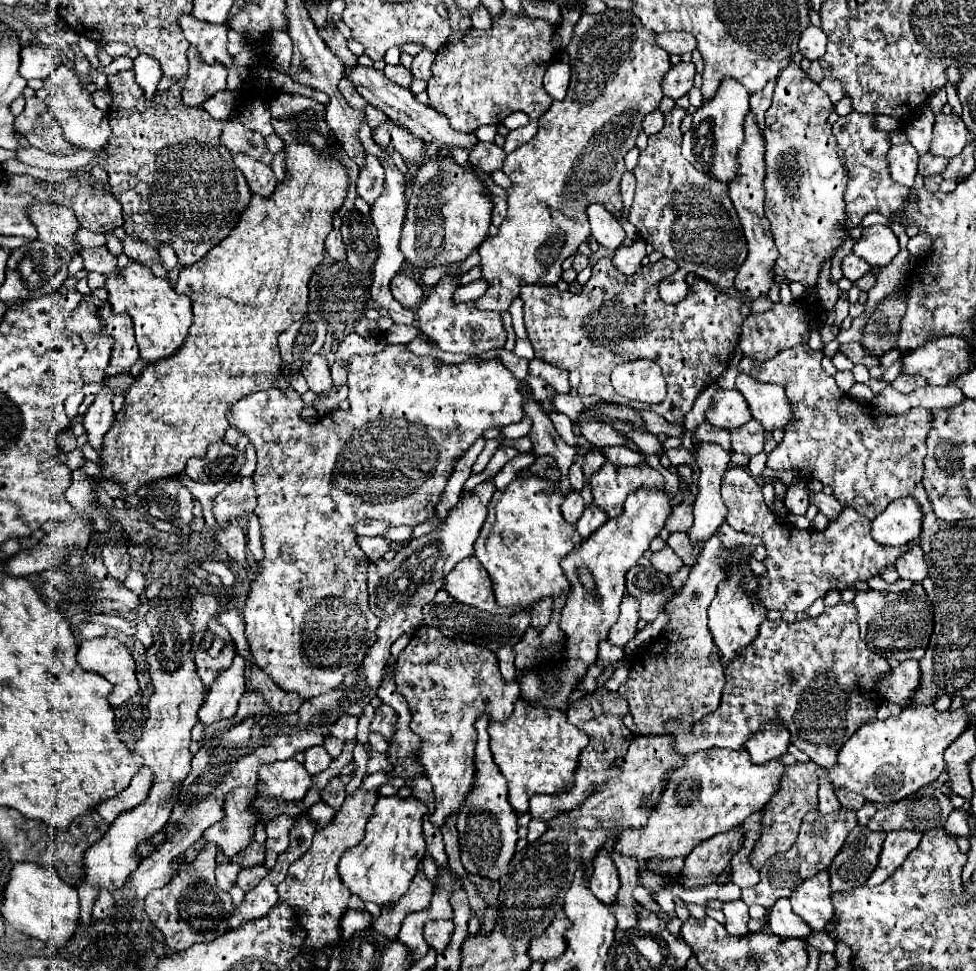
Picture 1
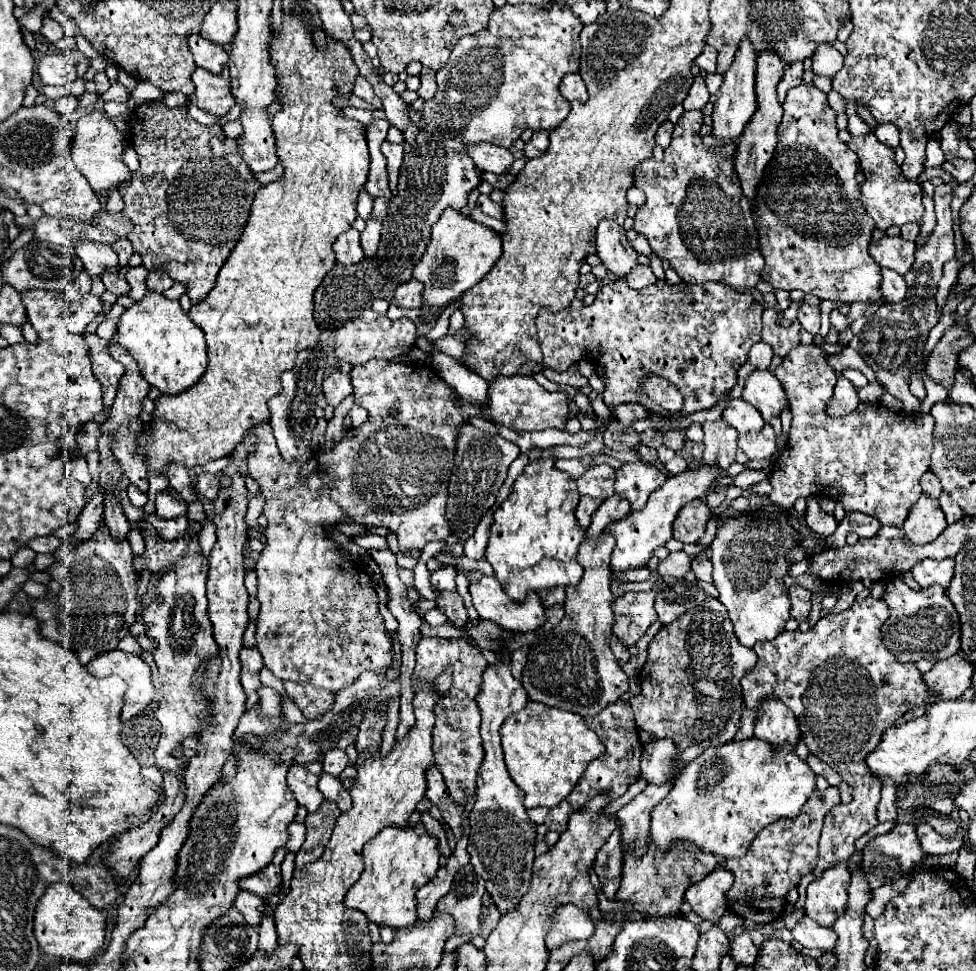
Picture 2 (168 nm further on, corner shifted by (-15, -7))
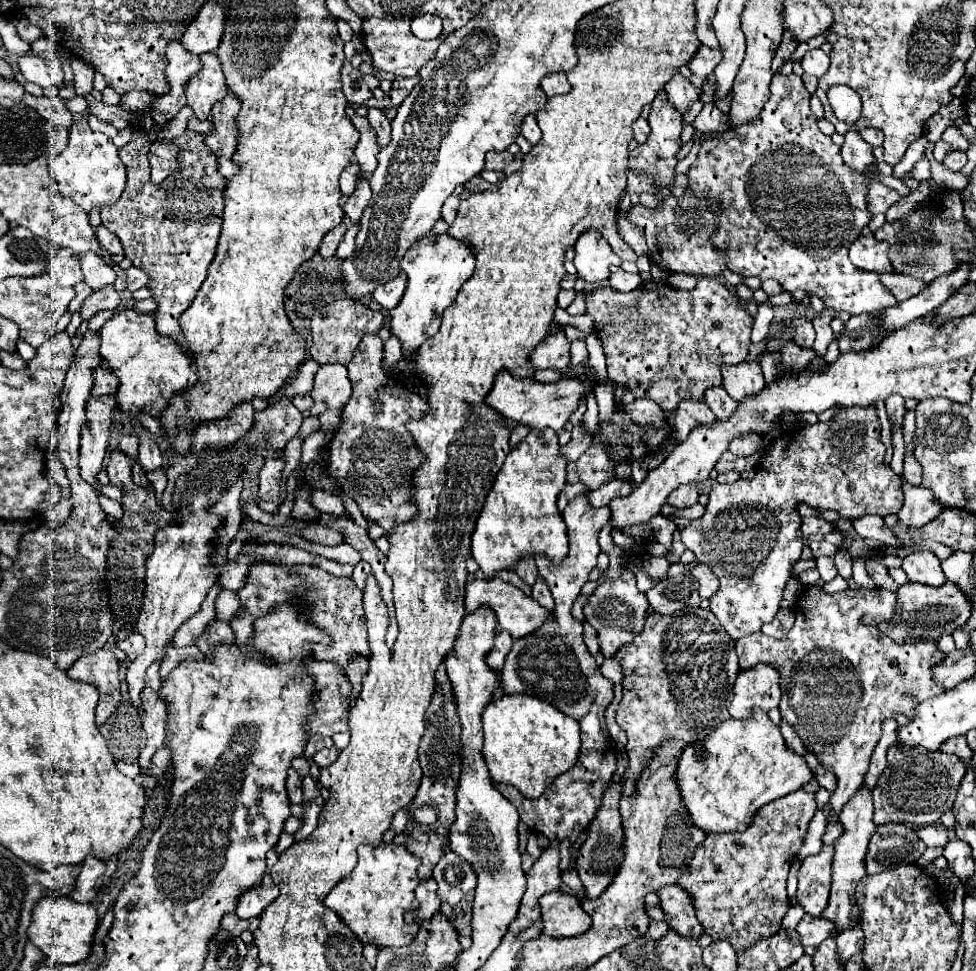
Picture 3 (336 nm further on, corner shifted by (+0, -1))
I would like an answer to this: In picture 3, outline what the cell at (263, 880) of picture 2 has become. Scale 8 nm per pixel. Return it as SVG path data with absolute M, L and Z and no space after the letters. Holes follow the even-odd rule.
M265 874L261 886L255 886L253 890L245 890L241 898L237 900L237 910L235 914L239 918L253 918L263 912L267 904L271 904L279 896L279 888L273 884L271 876Z

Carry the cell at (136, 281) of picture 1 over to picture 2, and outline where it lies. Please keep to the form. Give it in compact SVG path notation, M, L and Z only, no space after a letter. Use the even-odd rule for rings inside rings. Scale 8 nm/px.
M148 292L144 296L144 300L140 300L138 304L130 306L120 322L118 322L118 344L128 350L128 354L136 360L138 364L138 372L140 376L154 388L160 390L160 394L180 394L188 388L192 388L206 372L208 368L208 360L206 360L206 340L204 340L204 332L188 318L188 314L180 308L178 300L168 300L164 298L164 294L154 294Z

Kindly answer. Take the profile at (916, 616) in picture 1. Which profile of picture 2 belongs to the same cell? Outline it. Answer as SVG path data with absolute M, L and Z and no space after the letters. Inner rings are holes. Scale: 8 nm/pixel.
M892 578L886 584L886 592L884 592L884 600L890 608L890 618L884 622L882 626L882 638L886 648L900 660L900 662L916 662L922 658L928 660L946 660L948 656L956 654L960 650L960 616L952 604L952 600L946 594L946 588L942 586L932 586L926 590L910 590L900 578Z

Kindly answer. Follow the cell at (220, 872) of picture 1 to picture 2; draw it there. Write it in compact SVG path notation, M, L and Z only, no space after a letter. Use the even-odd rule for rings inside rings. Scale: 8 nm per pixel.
M240 890L234 906L242 912L246 924L250 924L250 926L258 926L260 924L262 914L264 914L264 902L256 894Z

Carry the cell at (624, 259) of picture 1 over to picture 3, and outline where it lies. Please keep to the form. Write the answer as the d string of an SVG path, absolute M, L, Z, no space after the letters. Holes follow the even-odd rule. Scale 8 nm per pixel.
M611 266L609 284L619 292L631 292L641 284L641 276L639 274L629 274L619 266Z

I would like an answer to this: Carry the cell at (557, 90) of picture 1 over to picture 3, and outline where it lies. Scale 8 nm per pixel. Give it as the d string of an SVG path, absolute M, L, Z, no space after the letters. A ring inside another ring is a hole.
M553 72L553 74L547 74L547 76L541 80L541 88L543 88L543 92L545 92L549 98L555 96L555 94L565 94L565 92L571 90L565 72Z

